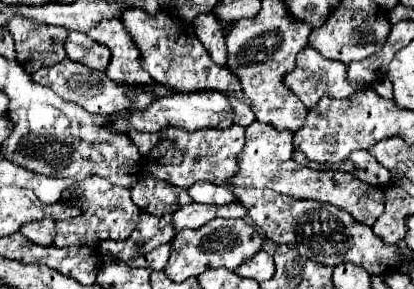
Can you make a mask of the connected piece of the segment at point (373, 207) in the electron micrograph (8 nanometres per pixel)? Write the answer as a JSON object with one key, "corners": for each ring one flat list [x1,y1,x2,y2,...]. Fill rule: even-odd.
{"corners":[[255,120,245,128,251,132,243,152,239,154,239,170,227,178,227,186,231,188,271,188,279,194,287,194,299,200,319,200,333,204,345,212,349,212,357,222,373,226,375,220,383,214,383,190,371,188,363,184,363,180,355,180,349,172,343,170,317,170,307,166,297,166,293,160,293,132,277,130,271,124]]}

